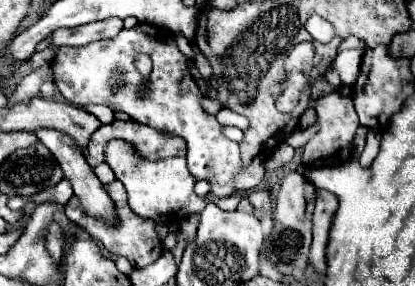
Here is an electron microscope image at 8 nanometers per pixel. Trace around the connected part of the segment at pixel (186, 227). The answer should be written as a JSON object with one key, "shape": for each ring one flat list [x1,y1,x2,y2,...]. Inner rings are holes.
{"shape":[[189,215,189,219,185,219,181,223,181,231,179,231,179,237,177,237,177,245,175,249,171,251,173,257,175,257,175,265,179,265,181,261,181,255,187,247,187,243,191,243,195,239,195,233,197,233,197,225,199,225,199,215]]}

